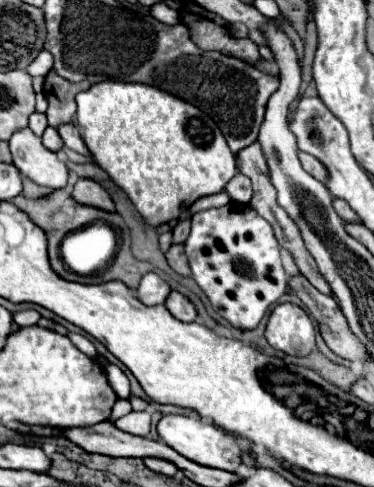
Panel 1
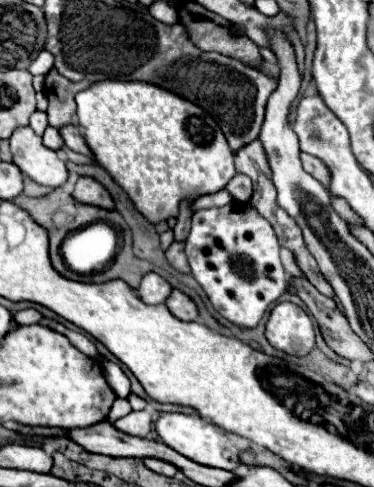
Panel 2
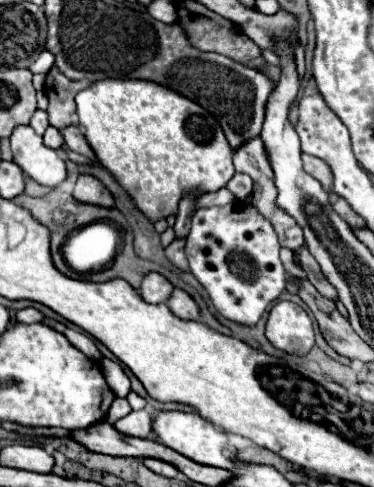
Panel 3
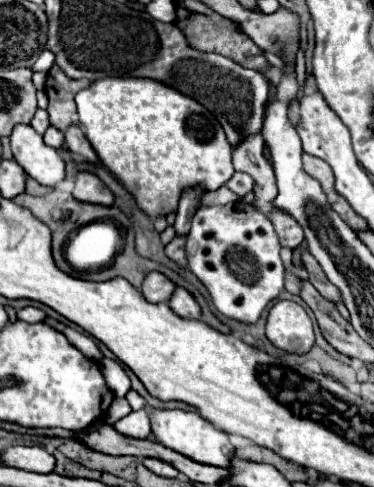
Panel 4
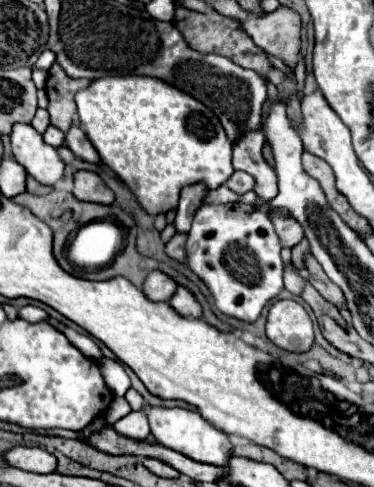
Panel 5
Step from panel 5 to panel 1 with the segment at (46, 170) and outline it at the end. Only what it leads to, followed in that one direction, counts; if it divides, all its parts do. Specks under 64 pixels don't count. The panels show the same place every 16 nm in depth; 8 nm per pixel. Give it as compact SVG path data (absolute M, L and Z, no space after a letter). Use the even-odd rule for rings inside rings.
M30 128L12 134L10 138L12 162L32 182L48 188L62 188L68 180L68 168L56 152L42 146L42 138Z

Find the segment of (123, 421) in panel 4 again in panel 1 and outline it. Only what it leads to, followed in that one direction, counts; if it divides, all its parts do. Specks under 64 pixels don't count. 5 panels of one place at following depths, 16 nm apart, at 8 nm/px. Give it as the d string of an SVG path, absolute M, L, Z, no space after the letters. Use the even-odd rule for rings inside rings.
M130 412L128 416L118 418L116 428L120 428L122 432L134 434L134 436L148 436L150 434L150 412Z

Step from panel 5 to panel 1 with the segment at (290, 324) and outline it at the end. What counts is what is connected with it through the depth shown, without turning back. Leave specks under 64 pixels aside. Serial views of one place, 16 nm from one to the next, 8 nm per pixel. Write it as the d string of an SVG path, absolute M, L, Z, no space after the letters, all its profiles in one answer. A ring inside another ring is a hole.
M290 302L278 304L272 310L264 336L272 348L292 356L308 356L316 346L310 316Z

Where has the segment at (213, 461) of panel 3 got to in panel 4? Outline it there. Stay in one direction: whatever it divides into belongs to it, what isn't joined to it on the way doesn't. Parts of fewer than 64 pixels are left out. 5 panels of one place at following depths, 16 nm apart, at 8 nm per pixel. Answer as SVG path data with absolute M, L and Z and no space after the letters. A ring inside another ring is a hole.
M152 408L148 412L150 416L150 426L152 426L152 434L156 436L156 440L160 444L164 444L166 448L172 448L200 464L210 464L210 466L220 466L220 468L228 468L228 460L234 456L234 446L228 440L228 434L224 434L222 430L214 428L210 422L206 422L198 412L190 412L190 410L168 410L168 408Z

